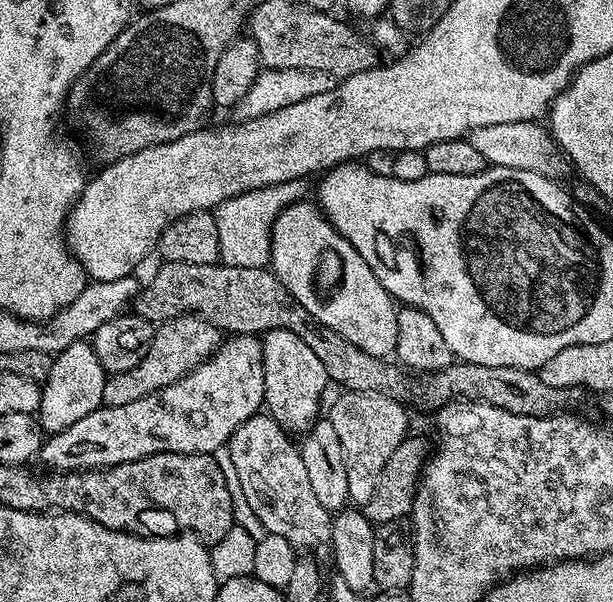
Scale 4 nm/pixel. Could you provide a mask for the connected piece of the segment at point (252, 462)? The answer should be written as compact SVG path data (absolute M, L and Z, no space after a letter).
M257 414L242 422L238 430L234 430L227 446L250 510L254 510L254 514L261 520L267 535L286 538L286 542L290 542L297 550L320 548L323 544L325 547L332 538L333 513L328 512L326 506L318 503L318 498L310 486L310 477L306 475L306 466L302 463L302 454L294 440L292 444L292 440L293 437L285 432L284 427L273 420L271 415Z

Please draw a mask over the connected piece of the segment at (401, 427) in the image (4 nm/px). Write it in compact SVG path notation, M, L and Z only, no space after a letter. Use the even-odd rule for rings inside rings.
M347 390L332 404L332 412L327 413L327 420L334 422L334 431L342 438L342 454L346 454L346 479L350 486L349 501L353 505L362 506L370 502L370 494L374 494L374 486L378 486L378 474L382 474L382 466L386 466L390 454L398 450L398 446L409 435L409 409L399 404L394 398L377 392Z

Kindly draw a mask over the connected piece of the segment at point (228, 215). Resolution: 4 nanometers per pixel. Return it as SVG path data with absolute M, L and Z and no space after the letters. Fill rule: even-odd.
M272 190L259 192L243 192L241 196L234 196L220 204L215 209L214 215L218 226L218 246L221 263L230 266L241 266L243 269L265 268L271 263L272 254L272 226L271 221L279 214L282 201L276 197L277 193Z

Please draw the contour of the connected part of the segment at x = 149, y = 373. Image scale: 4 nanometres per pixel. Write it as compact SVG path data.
M189 314L165 320L153 331L150 350L146 350L146 355L143 356L142 362L138 362L138 366L130 366L130 370L113 372L105 379L102 390L103 407L126 406L130 402L138 402L138 398L174 383L177 378L192 371L200 361L207 360L221 343L220 329L200 316Z

